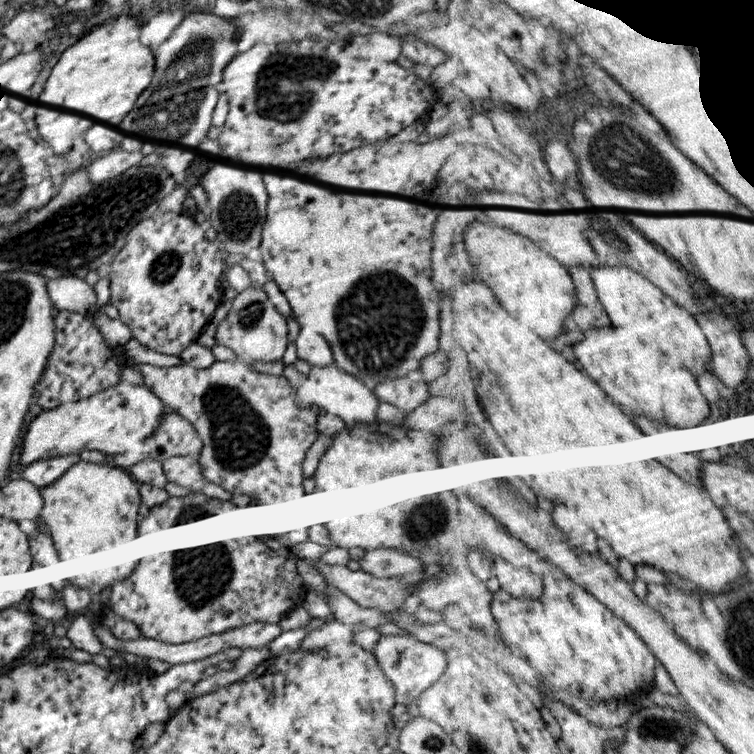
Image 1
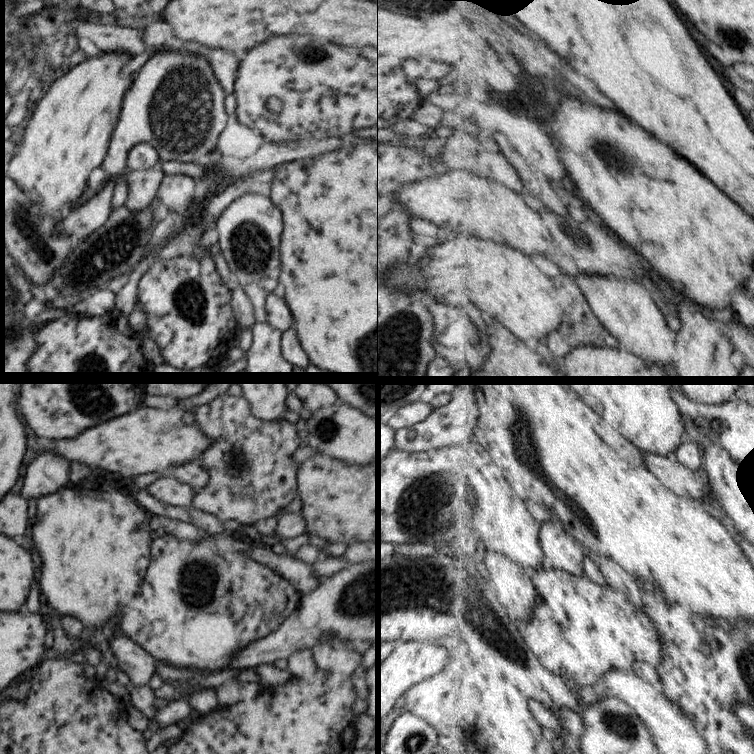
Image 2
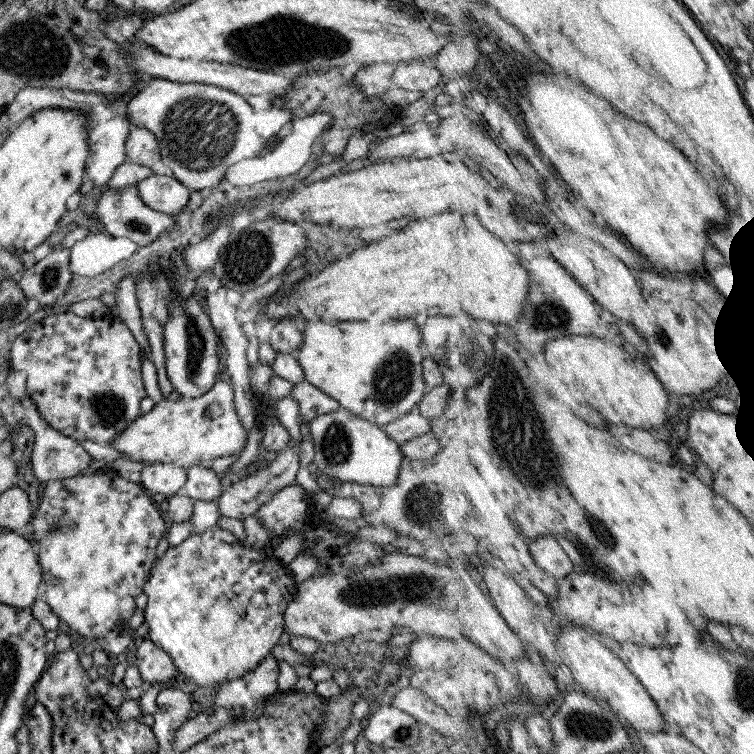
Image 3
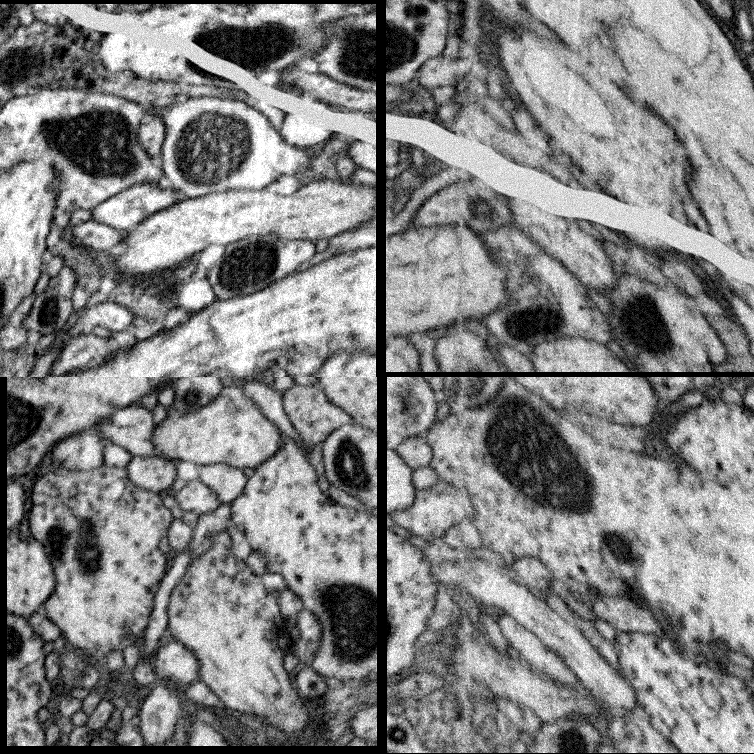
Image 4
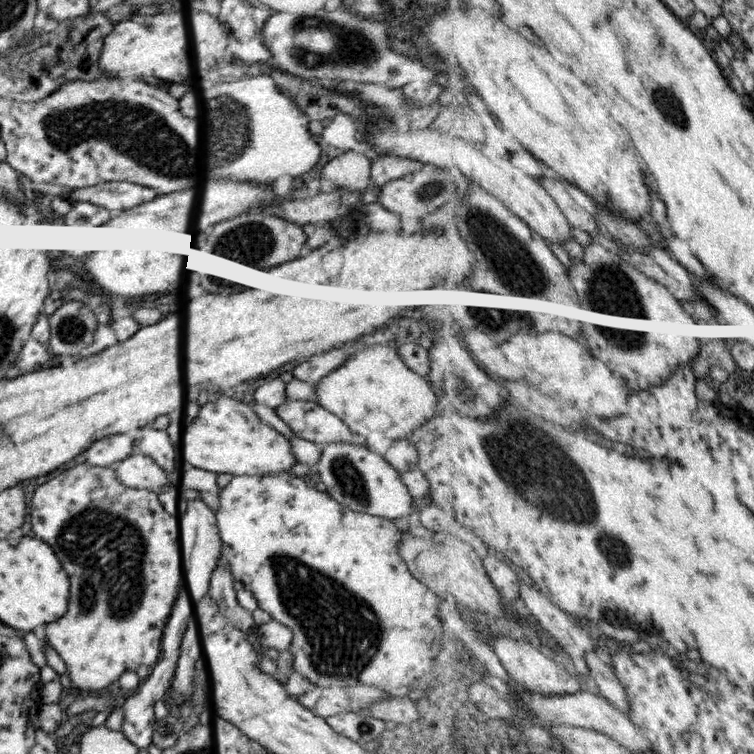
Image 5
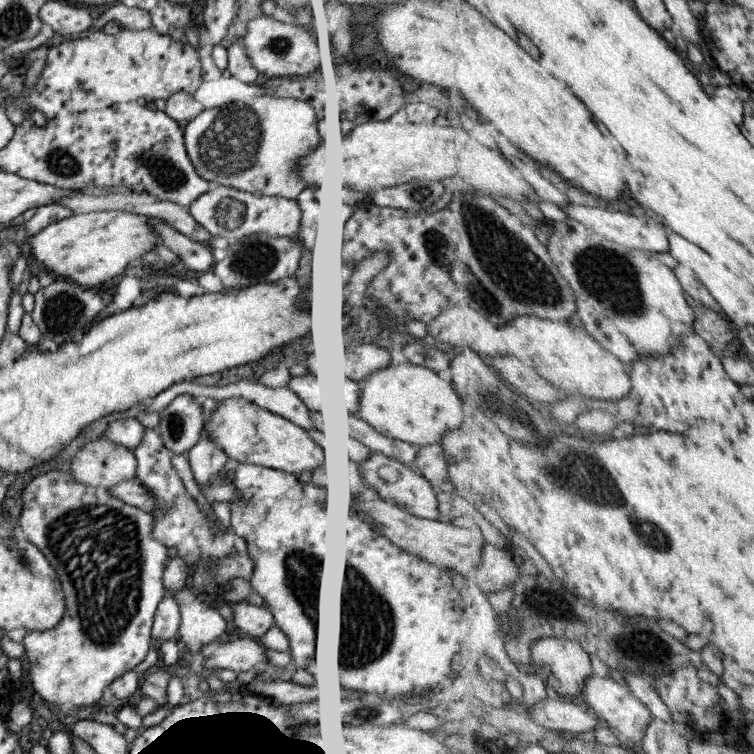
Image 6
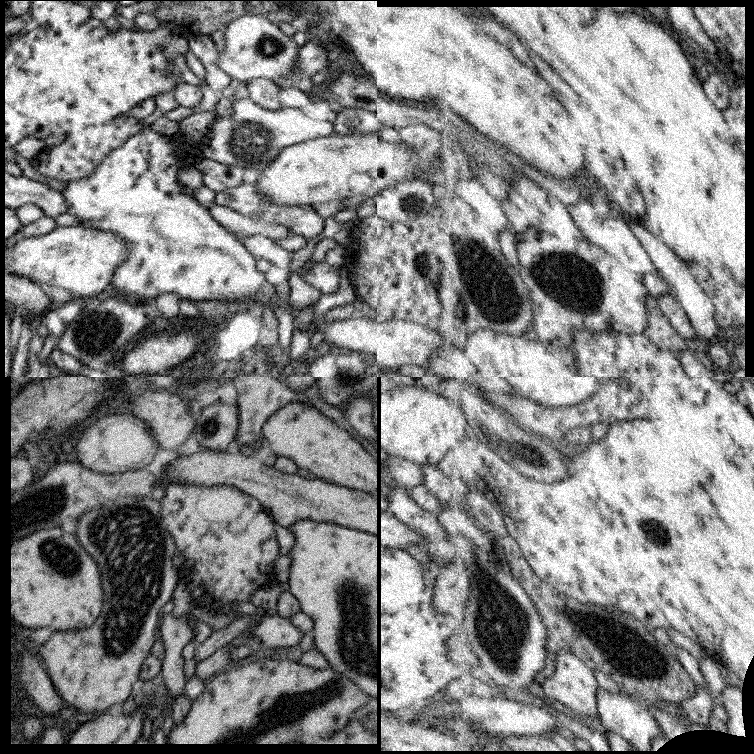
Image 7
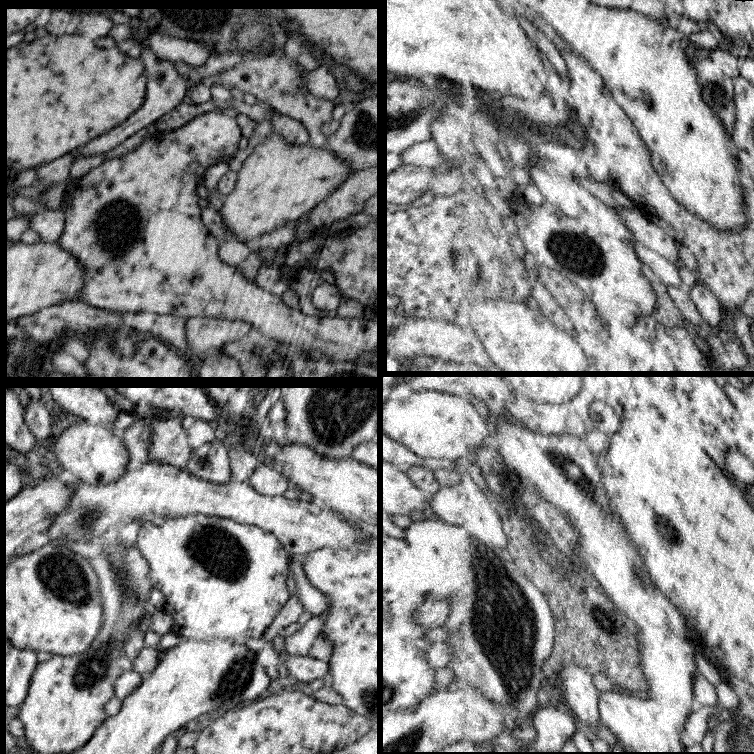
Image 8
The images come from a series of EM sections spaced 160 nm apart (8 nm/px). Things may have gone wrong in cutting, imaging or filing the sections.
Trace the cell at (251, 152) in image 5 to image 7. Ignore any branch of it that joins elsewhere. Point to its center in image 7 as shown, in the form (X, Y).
(246, 141)

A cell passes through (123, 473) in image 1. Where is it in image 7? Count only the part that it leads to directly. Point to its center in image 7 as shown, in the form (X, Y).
(95, 668)

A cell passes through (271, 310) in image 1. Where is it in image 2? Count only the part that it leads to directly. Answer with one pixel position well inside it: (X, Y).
(264, 389)

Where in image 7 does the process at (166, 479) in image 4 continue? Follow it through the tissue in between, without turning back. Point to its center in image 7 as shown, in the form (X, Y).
(116, 444)

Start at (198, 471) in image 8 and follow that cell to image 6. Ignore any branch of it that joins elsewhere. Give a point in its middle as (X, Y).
(181, 423)

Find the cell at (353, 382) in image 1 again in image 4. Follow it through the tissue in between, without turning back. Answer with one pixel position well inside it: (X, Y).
(357, 461)

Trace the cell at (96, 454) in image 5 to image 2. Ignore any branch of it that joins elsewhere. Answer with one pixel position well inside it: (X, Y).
(49, 472)

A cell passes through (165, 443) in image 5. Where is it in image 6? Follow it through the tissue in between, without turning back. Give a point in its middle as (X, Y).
(176, 520)

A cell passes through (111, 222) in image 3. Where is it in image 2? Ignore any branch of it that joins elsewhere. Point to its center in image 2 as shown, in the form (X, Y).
(141, 185)

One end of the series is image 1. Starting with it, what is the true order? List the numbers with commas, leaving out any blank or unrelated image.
1, 2, 3, 4, 5, 6, 7, 8

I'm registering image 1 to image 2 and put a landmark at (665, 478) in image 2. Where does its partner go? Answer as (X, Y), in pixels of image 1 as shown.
(678, 467)

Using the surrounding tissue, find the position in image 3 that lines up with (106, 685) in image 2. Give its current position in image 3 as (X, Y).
(108, 674)

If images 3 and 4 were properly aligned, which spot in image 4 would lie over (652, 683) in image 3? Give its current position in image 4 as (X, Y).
(657, 692)

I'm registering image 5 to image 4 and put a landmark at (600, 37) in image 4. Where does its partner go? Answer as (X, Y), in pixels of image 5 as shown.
(583, 48)

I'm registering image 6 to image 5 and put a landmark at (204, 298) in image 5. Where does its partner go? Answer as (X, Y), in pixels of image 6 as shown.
(210, 284)

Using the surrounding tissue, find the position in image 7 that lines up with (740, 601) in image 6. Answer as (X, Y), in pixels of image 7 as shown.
(735, 605)

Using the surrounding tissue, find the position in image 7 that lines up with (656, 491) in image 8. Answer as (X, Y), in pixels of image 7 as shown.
(651, 490)

